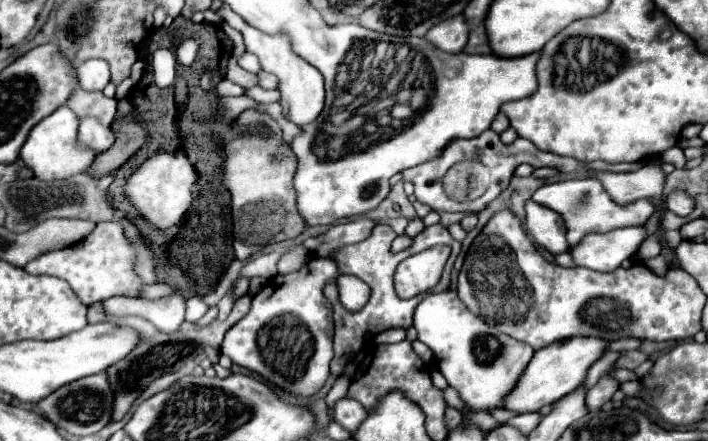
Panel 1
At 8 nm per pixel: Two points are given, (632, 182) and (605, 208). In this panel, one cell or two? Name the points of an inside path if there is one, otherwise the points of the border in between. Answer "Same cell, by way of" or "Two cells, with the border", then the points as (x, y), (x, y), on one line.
Two cells, with the border (592, 176), (600, 180), (606, 192), (617, 205), (626, 206), (633, 203), (635, 199), (648, 199), (656, 205), (657, 211)

